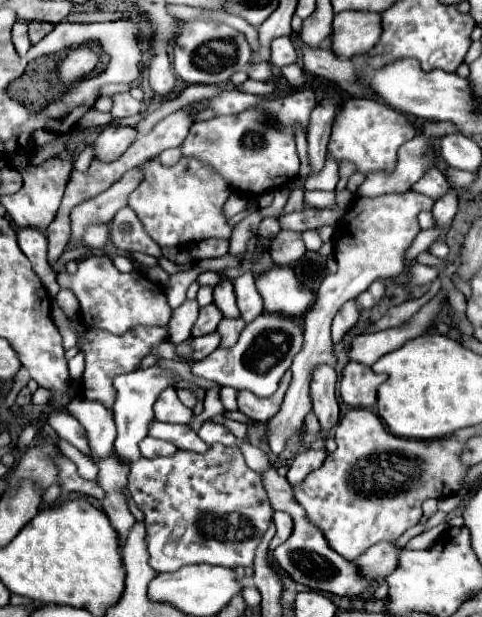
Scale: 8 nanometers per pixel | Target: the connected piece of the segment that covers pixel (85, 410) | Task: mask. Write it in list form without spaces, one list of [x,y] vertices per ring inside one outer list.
[[[82,395],[74,397],[66,409],[74,413],[74,417],[84,425],[92,455],[108,457],[114,451],[114,437],[116,437],[112,409],[104,407],[100,401],[90,401]]]

